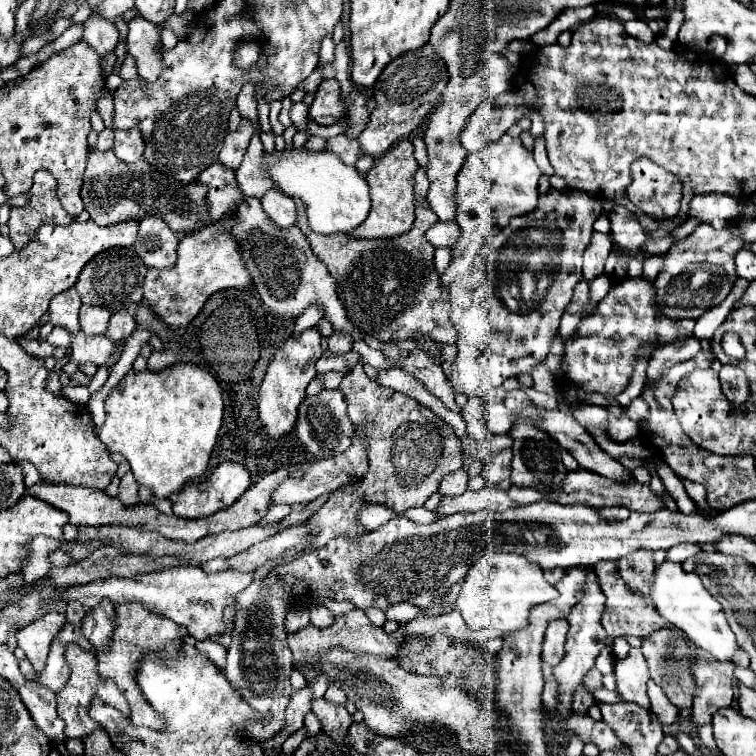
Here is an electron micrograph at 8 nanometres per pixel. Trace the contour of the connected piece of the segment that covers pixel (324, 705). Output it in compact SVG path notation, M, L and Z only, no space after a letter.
M316 698L312 702L312 712L322 722L322 732L332 736L332 740L340 746L340 750L346 752L348 748L344 746L342 738L344 738L346 730L352 724L352 716L348 714L346 706L344 704L334 704L334 702L326 700L326 698Z

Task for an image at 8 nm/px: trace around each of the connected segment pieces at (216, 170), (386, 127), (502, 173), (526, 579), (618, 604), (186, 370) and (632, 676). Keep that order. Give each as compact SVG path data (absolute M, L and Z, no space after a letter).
M214 162L210 168L206 168L196 182L208 186L208 194L206 194L208 210L206 210L206 218L202 218L202 226L222 218L224 212L228 212L232 206L238 206L242 202L242 192L236 184L234 170L224 168L220 162Z
M430 44L414 52L406 52L398 56L394 62L390 62L374 84L376 108L372 110L366 128L358 136L362 152L372 158L380 158L400 138L408 136L414 128L418 128L420 122L438 106L446 84L448 84L446 64Z
M504 134L496 142L488 142L482 150L468 154L462 170L458 172L456 204L458 226L462 230L456 246L466 248L468 254L476 254L488 236L509 225L512 216L528 214L538 202L538 178L542 176L532 152L520 138Z
M486 554L468 570L456 606L472 630L494 628L502 634L512 634L514 630L520 630L528 624L528 610L532 606L548 602L556 596L556 588L544 580L542 568L538 564L532 564L518 554Z
M600 562L598 566L594 566L594 574L596 574L596 580L600 584L602 594L606 596L606 604L604 604L604 612L602 612L602 626L610 638L628 636L628 634L644 638L662 626L670 626L664 618L658 616L654 606L650 606L646 600L642 600L638 594L630 592L624 586L624 582L614 572L614 562Z
M176 362L160 372L130 370L118 382L118 386L112 388L104 406L106 422L102 426L100 440L106 444L110 452L120 452L130 462L136 480L148 486L154 492L154 496L170 498L182 488L182 484L202 476L208 470L210 454L214 450L216 436L224 416L220 386L208 370L190 362Z
M630 648L624 658L624 666L616 668L616 690L628 702L636 702L642 708L650 708L650 700L646 696L646 684L650 680L646 660L638 648Z

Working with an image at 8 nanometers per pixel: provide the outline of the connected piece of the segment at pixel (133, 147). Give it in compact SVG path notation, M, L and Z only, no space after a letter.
M114 130L114 154L122 162L138 162L144 152L144 140L138 130Z

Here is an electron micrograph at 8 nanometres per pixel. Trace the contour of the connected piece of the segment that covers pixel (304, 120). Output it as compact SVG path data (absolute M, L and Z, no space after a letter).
M298 102L292 106L290 118L300 132L308 132L308 106L304 102Z

